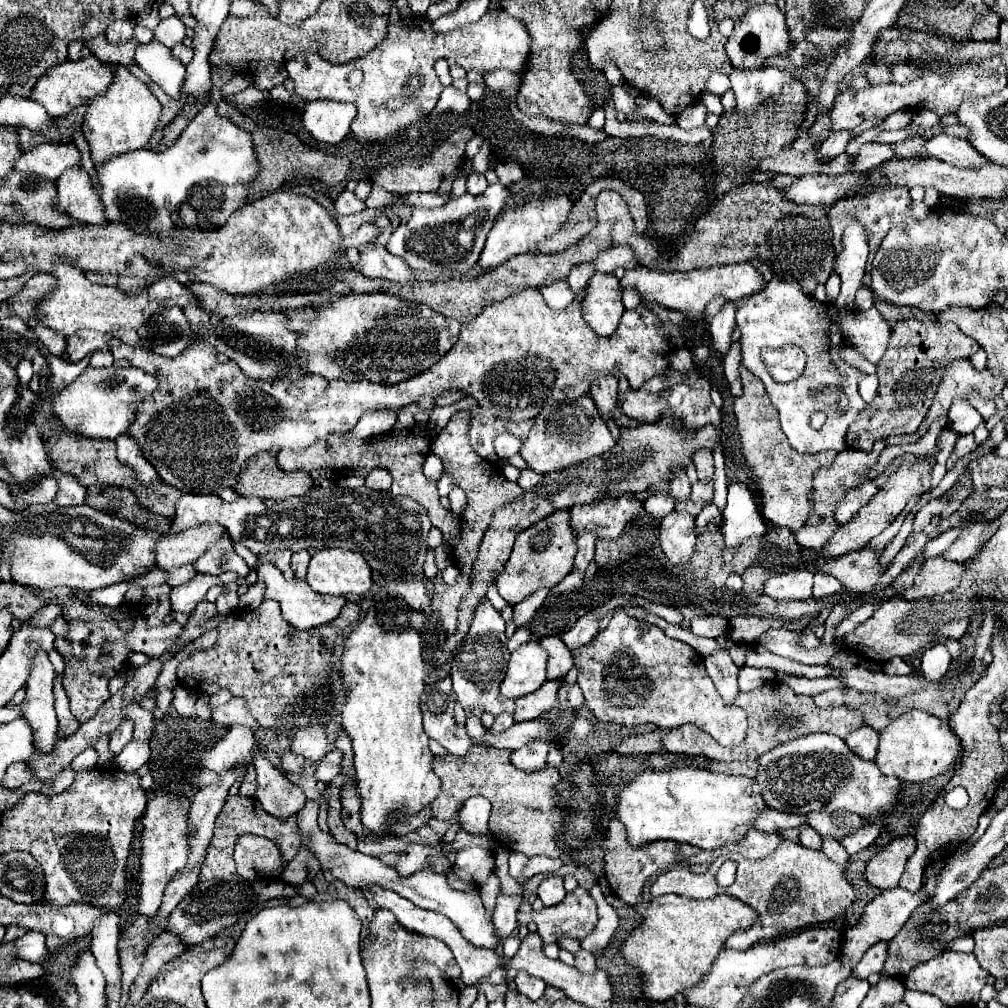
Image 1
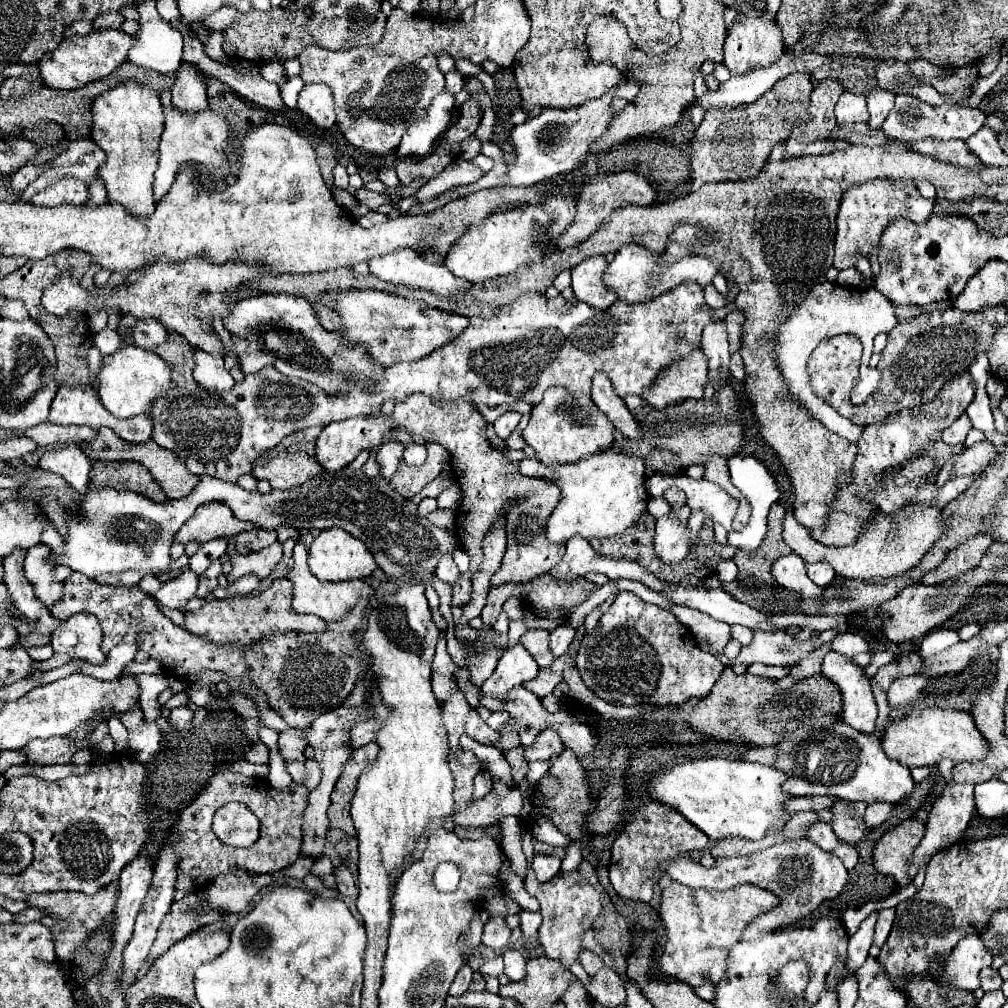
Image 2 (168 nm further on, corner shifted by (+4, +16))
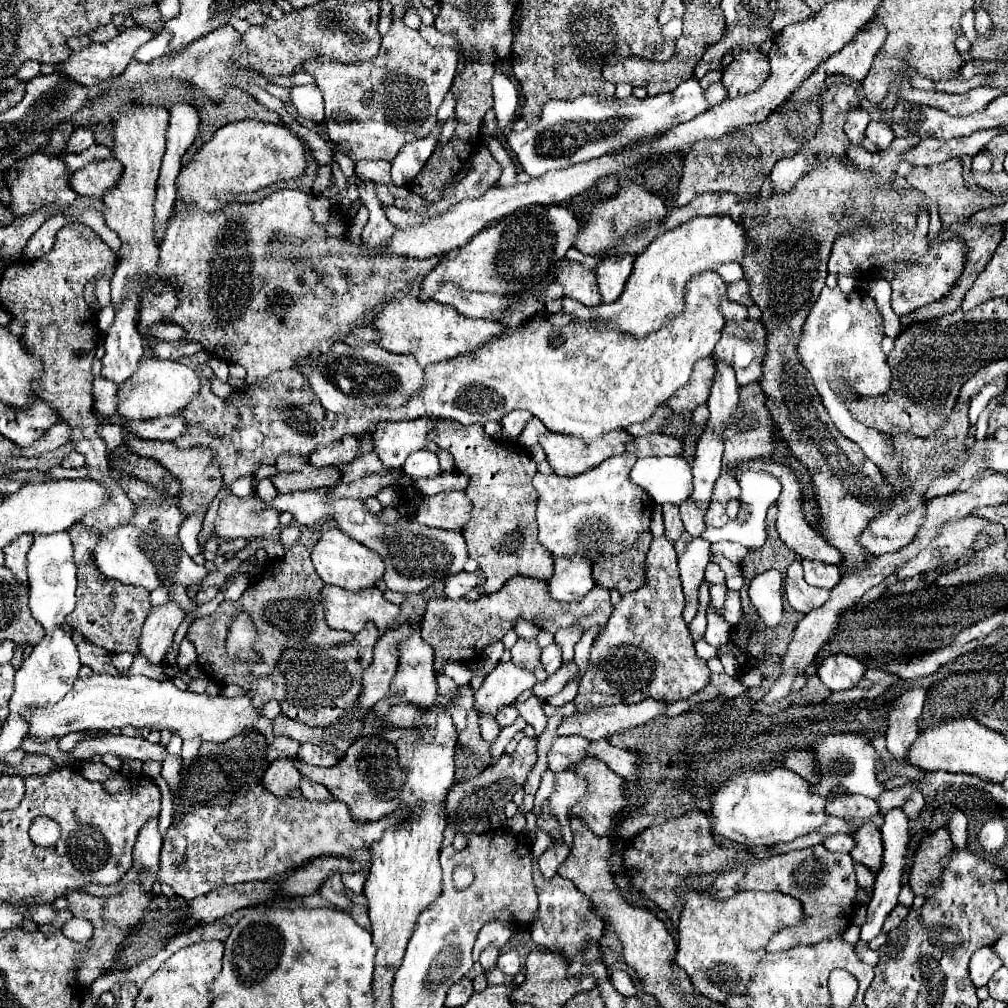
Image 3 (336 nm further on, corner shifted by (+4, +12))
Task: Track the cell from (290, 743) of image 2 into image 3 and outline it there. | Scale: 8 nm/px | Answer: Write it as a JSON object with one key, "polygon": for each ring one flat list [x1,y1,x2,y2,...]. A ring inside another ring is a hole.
{"polygon":[[281,756,273,760,263,776,263,786,275,796,289,796,289,792,297,788,301,780,301,774,299,770,295,770,295,764,297,764,297,758,291,758,291,756]]}

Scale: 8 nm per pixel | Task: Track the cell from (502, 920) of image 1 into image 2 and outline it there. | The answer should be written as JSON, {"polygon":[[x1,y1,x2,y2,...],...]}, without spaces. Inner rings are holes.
{"polygon":[[491,916,483,928,481,944,491,950,503,950,509,944,509,936,511,936,511,930,507,928,505,920,501,916]]}

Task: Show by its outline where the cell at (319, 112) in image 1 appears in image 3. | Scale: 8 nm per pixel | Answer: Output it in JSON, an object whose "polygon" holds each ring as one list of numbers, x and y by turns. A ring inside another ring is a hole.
{"polygon":[[315,84,293,86,293,90,291,90,291,104,307,120,313,120,313,122,323,122,325,120,323,94,321,94,321,90]]}

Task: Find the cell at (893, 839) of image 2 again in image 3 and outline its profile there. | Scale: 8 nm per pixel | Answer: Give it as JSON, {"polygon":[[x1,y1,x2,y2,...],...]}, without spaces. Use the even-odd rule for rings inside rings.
{"polygon":[[942,827,927,832,919,844,919,850,913,856,913,866,909,870,909,886,913,894,925,896,929,884,941,876,941,858,955,850,949,831]]}

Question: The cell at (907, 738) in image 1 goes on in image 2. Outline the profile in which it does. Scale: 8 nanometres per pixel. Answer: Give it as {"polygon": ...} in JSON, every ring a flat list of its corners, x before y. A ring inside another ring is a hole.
{"polygon":[[929,708,929,710,915,712,905,718,891,720,887,724,887,730,881,742,889,758,909,768,939,764,943,758,949,758,955,764,965,762,965,760,983,762,985,756,989,754,989,744,983,738,983,734,977,730,971,714,957,712,957,710,941,710,941,708]]}

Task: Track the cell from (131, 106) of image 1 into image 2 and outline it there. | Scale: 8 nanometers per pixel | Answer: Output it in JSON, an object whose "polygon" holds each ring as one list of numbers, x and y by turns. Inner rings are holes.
{"polygon":[[129,80,111,88,95,100,93,140,107,152,107,164,99,170,105,182,107,200,121,204,131,216,149,218,155,212,153,200,153,174,159,160,159,138,163,134,163,108,159,92]]}

